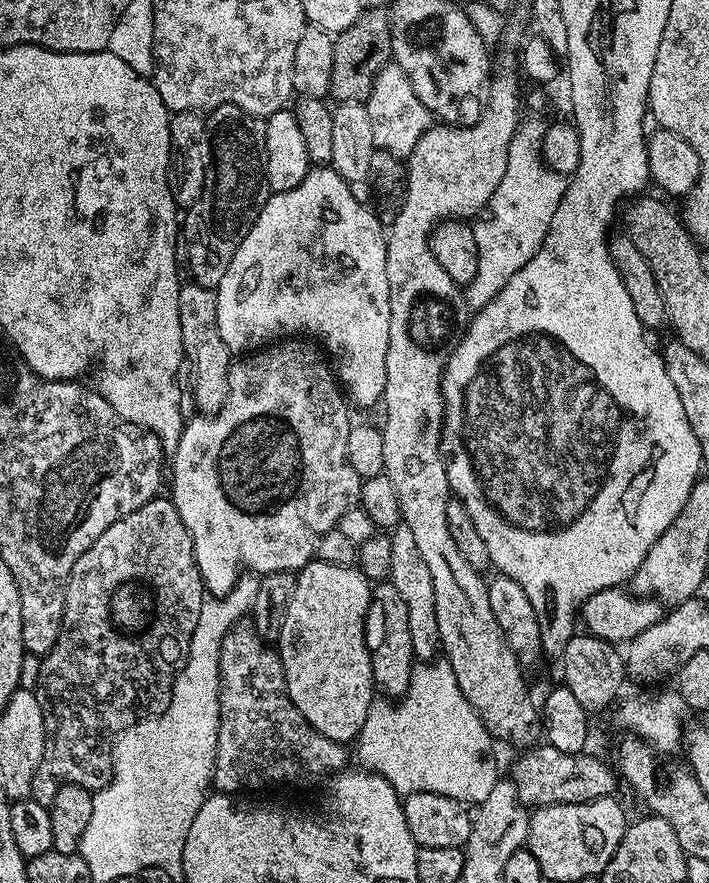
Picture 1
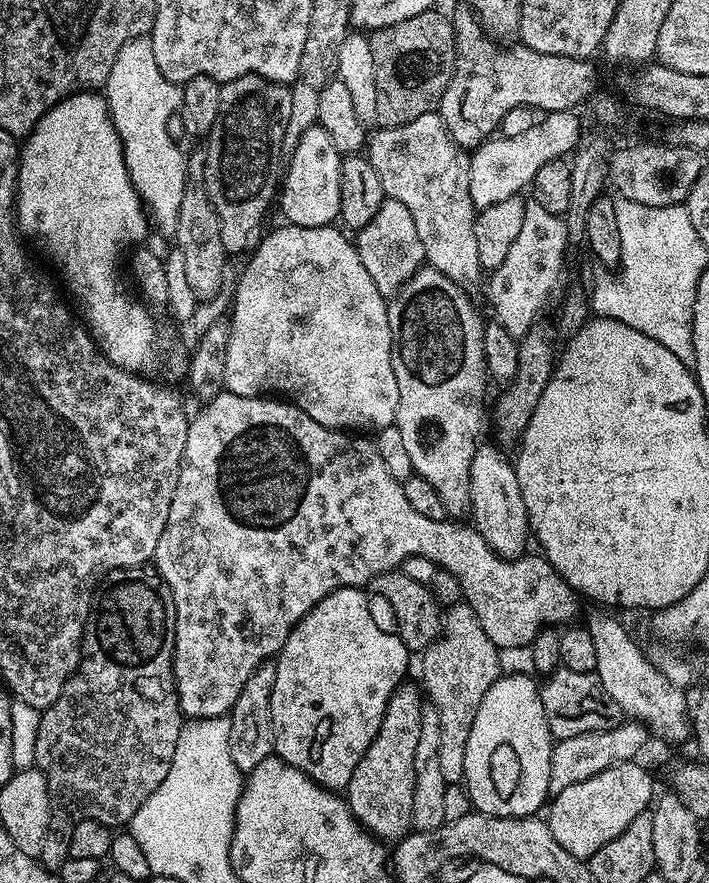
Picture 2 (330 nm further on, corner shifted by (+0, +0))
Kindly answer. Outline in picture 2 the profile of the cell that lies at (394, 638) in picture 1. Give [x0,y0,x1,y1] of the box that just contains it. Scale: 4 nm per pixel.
[346,683,425,842]

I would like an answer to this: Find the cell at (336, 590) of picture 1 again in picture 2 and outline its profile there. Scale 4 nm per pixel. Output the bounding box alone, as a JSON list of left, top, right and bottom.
[270,587,410,790]

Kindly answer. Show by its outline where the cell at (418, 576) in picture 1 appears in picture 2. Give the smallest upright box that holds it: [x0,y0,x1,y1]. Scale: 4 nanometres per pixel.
[420,602,502,786]

